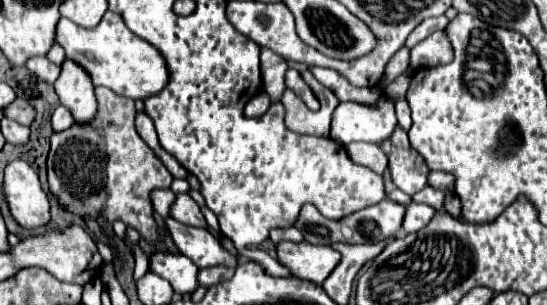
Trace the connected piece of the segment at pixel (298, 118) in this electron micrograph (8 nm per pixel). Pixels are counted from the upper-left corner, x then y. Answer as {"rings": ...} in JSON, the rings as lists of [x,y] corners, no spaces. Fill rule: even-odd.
{"rings":[[[311,70],[301,72],[305,82],[311,86],[315,96],[321,102],[321,108],[317,112],[311,112],[304,102],[290,89],[286,88],[281,102],[285,107],[285,125],[289,130],[297,134],[313,134],[313,136],[327,136],[329,134],[329,124],[331,124],[331,114],[339,100],[331,90],[321,86],[311,74]]]}

